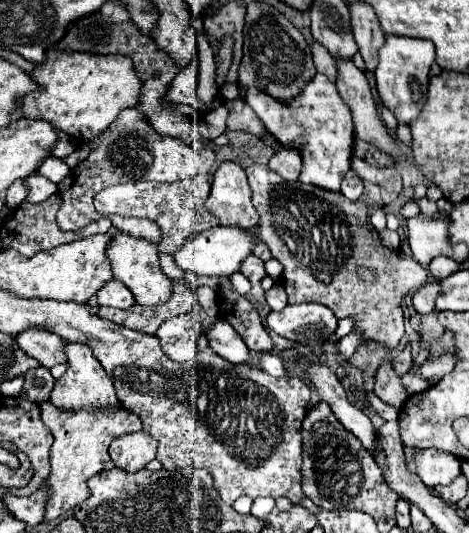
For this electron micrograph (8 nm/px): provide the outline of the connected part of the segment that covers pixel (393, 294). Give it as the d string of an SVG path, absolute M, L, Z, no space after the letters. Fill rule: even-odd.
M252 165L246 173L252 187L254 207L260 213L260 239L270 247L274 259L284 265L284 289L288 293L288 303L320 303L330 307L338 319L354 315L356 329L364 333L364 339L374 339L388 349L396 349L404 335L402 299L426 283L428 271L402 251L382 245L378 231L370 225L368 205L364 201L348 201L340 191L328 191L300 181L284 181L266 165ZM362 267L376 271L376 281L360 281L358 269Z

